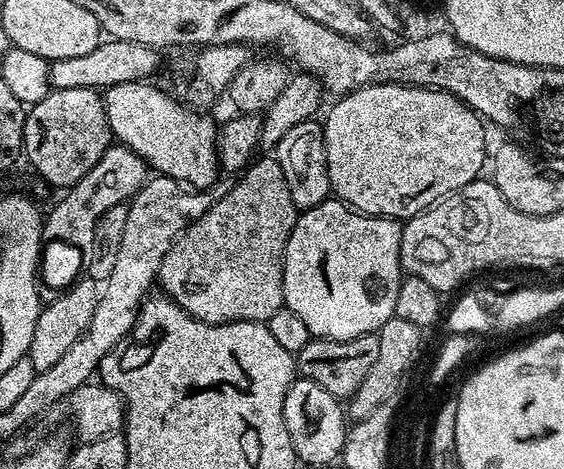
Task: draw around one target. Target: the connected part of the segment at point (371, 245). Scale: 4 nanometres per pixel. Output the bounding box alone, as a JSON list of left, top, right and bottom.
[280,199,404,343]

